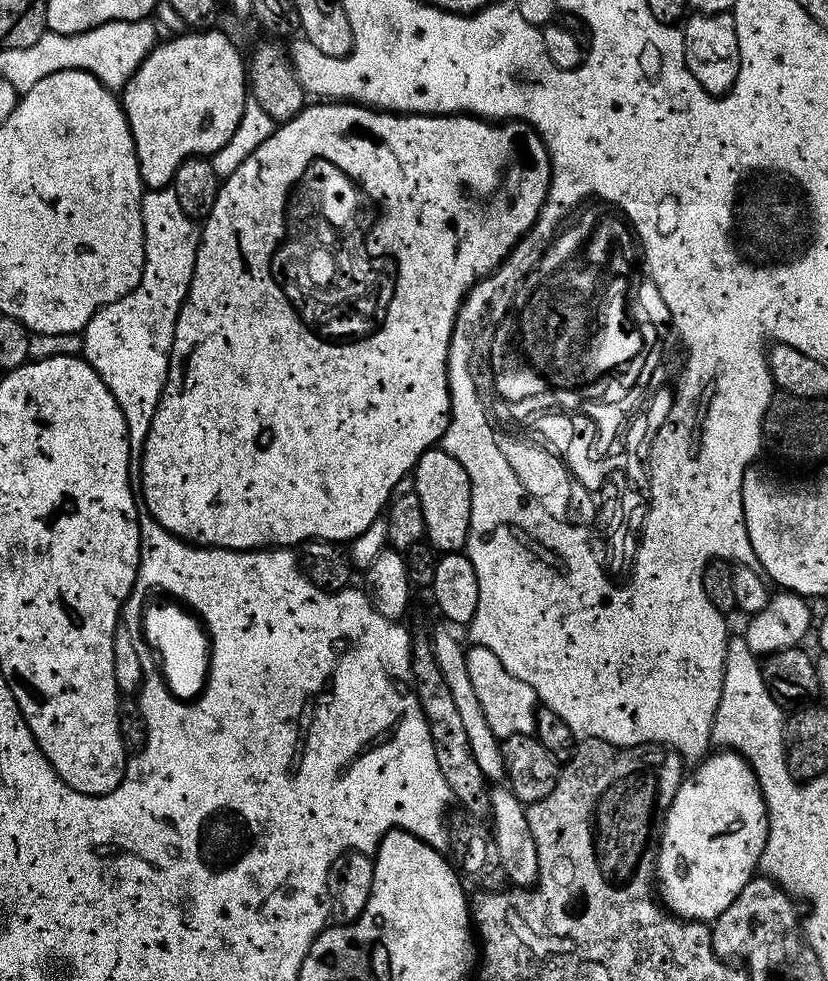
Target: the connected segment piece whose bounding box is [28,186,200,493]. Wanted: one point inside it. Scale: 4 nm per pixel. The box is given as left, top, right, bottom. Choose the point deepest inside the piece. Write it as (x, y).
(127, 343)

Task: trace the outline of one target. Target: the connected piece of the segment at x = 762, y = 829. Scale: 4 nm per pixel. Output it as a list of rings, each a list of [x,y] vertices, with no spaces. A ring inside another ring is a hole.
[[[720,750],[715,754],[701,760],[680,783],[678,794],[674,794],[674,802],[664,815],[660,850],[656,854],[659,899],[663,907],[682,920],[711,922],[720,916],[736,892],[757,875],[760,855],[766,846],[768,811],[754,770],[738,752]]]

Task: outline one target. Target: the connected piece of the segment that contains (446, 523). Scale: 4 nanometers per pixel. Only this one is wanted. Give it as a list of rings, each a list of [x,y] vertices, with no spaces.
[[[442,446],[427,448],[418,458],[412,478],[416,483],[416,497],[422,502],[422,518],[424,519],[424,534],[427,543],[437,553],[459,552],[467,545],[470,534],[470,510],[472,509],[472,487],[470,474],[462,470],[462,462],[450,454]]]

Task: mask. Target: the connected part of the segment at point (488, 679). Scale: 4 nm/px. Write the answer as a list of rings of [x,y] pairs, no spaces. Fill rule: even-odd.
[[[472,644],[467,649],[466,670],[470,672],[470,683],[474,686],[474,694],[482,706],[482,714],[494,730],[496,739],[501,741],[514,734],[533,735],[536,731],[536,710],[538,701],[536,692],[530,682],[522,682],[522,678],[514,678],[502,662],[498,662],[498,654],[486,650],[481,644]]]

